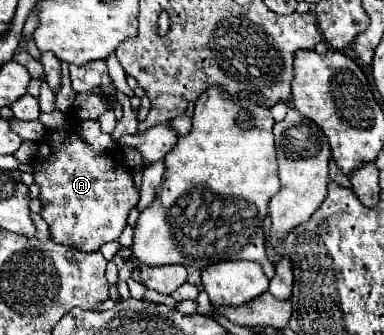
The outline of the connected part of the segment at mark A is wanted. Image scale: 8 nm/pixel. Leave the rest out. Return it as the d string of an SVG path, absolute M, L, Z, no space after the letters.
M72 111L68 113L70 125L64 131L46 131L44 139L38 141L38 153L34 165L34 181L40 185L40 201L44 205L42 217L50 225L50 235L56 243L76 247L80 251L98 251L100 245L116 241L126 227L126 217L130 209L138 203L138 191L134 189L132 175L124 169L118 151L94 153L72 127Z

